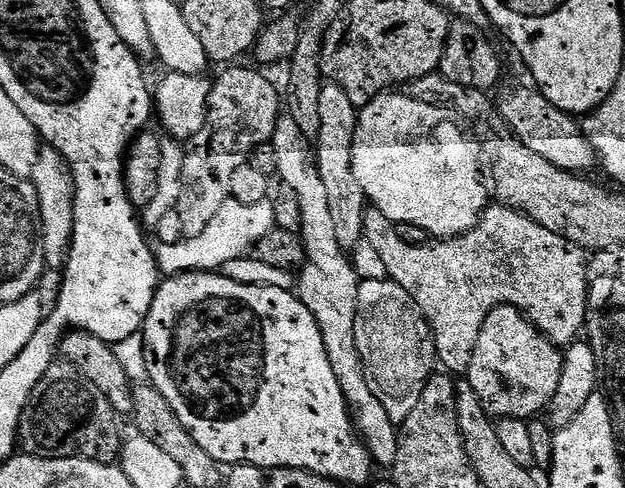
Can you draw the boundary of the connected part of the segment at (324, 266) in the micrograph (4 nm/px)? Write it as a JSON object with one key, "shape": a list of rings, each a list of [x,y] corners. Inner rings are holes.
{"shape":[[[283,114],[274,130],[272,146],[276,153],[277,178],[281,186],[292,189],[296,193],[296,201],[300,201],[300,234],[306,250],[306,262],[296,275],[296,294],[308,313],[316,317],[316,325],[320,325],[320,337],[324,337],[324,349],[328,349],[328,362],[332,364],[336,381],[340,381],[340,393],[344,393],[344,401],[354,421],[354,430],[368,449],[371,460],[377,466],[379,463],[384,469],[390,469],[397,457],[399,428],[395,416],[389,415],[384,405],[380,405],[372,388],[368,386],[368,377],[364,377],[364,365],[356,349],[356,305],[360,280],[351,256],[340,246],[335,236],[327,191],[320,179],[311,140],[300,133],[296,121],[292,121],[290,115]]]}

